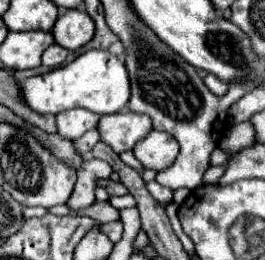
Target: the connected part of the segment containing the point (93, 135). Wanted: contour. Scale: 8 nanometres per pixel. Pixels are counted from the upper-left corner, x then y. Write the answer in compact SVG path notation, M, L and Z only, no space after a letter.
M96 128L86 132L81 138L73 141L75 149L81 155L90 152L94 145L100 141L100 134Z

